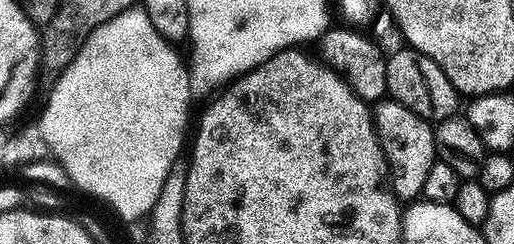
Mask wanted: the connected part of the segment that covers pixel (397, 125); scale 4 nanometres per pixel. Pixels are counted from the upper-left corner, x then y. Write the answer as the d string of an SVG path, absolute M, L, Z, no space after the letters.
M383 99L373 106L374 126L390 165L390 184L394 196L410 203L422 197L424 178L434 166L438 156L434 146L434 125L424 120L416 111L408 111L404 103L393 99Z

